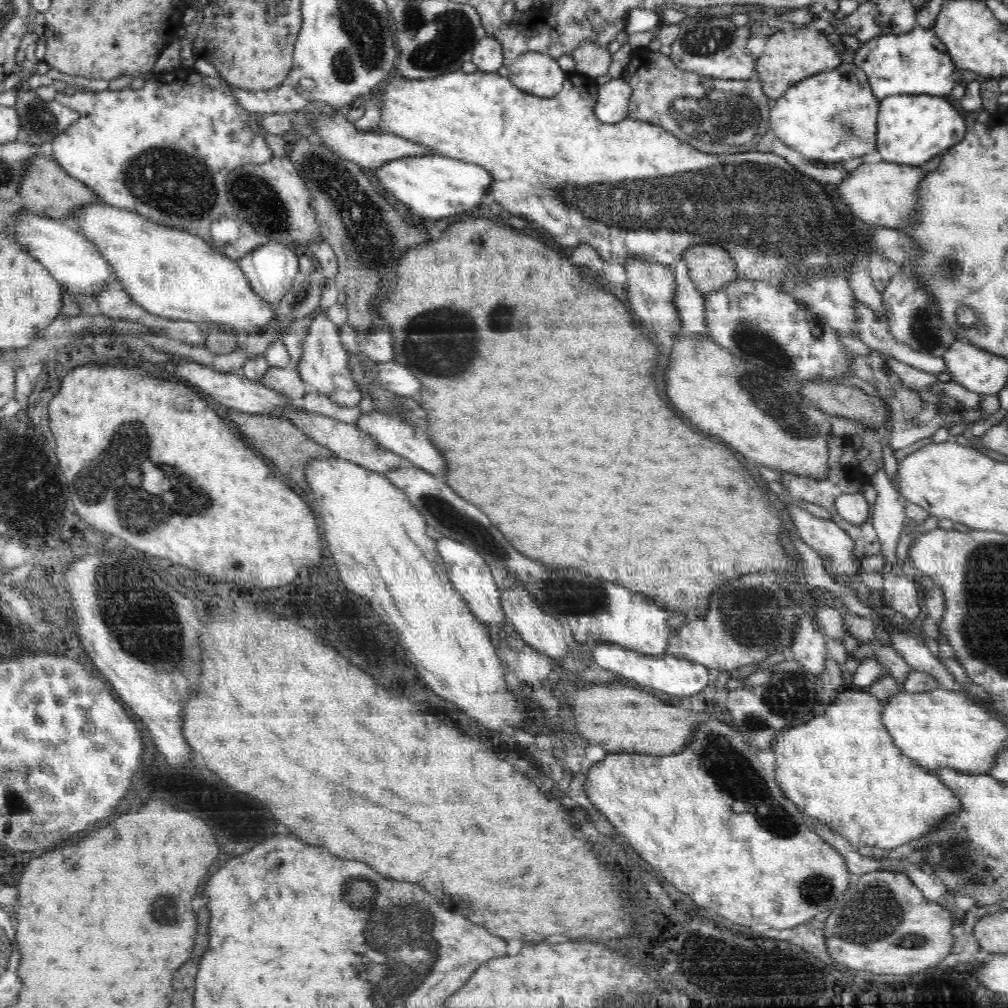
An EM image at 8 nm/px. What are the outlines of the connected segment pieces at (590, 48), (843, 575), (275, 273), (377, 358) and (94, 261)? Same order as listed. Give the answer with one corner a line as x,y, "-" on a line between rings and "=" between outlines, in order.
582,42
572,52
576,62
574,71
595,79
609,73
612,62
612,54
608,48
602,48
593,42
=
781,501
782,506
785,506
790,514
790,520
796,526
797,533
801,540
809,545
812,549
820,555
824,564
827,564
829,568
826,568
826,572
831,576
834,582
838,582
844,586
850,584
850,576
859,576
861,562
858,557
854,556
854,540
849,537
849,533
842,530
834,521
831,519
823,519
814,516
814,514
790,503
=
269,241
237,260
252,289
276,307
299,272
298,254
296,248
=
346,322
339,332
342,345
347,352
352,352
355,358
358,354
369,358
372,362
388,362
392,360
392,337
387,328
375,328
369,335
358,338
356,329
=
24,214
18,218
18,224
12,226
16,231
14,239
28,247
28,251
50,271
59,284
68,292
91,297
106,288
106,282
112,279
111,268
102,258
93,242
78,232
70,218
48,218
39,214

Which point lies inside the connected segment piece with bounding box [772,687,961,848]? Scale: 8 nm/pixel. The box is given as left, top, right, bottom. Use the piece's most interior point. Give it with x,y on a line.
842,768

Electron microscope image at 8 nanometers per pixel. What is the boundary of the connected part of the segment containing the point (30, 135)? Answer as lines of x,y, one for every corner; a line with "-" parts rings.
22,89
14,109
21,119
18,141
50,143
80,118
79,112
59,104
55,99
42,100
35,91

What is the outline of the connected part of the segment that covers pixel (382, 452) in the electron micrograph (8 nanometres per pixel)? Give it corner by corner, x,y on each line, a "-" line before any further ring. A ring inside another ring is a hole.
287,410
284,411
286,411
286,419
290,420
296,428
306,433
315,443
329,448
333,454
346,460
346,462
354,463
355,466
374,471
378,475
386,475
392,470
404,468
408,464
403,456
384,448
372,435
366,434
357,425
342,422
316,412
305,414
306,410
302,414
293,412
293,410
290,410
290,414
287,414

